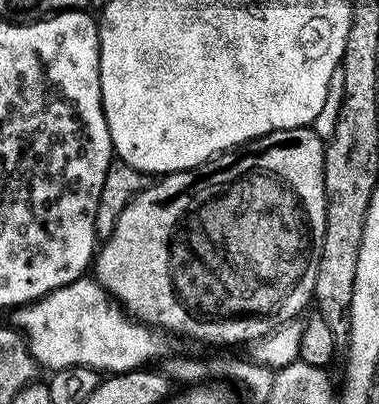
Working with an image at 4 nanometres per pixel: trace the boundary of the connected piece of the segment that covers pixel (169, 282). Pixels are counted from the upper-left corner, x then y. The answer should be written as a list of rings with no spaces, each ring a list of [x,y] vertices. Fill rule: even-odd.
[[[313,126],[280,129],[243,143],[240,147],[215,154],[213,159],[201,163],[198,167],[187,171],[174,171],[171,175],[147,182],[142,190],[132,196],[128,205],[124,205],[120,217],[116,217],[110,236],[101,240],[92,260],[93,278],[130,318],[171,336],[183,335],[184,338],[195,339],[198,343],[215,343],[218,349],[225,348],[222,347],[225,343],[253,344],[278,327],[295,322],[299,318],[298,314],[306,306],[310,307],[315,298],[316,269],[322,256],[326,220],[325,156],[326,144],[314,131]]]

